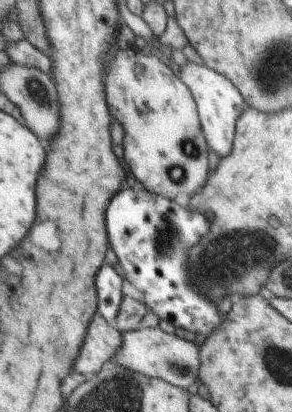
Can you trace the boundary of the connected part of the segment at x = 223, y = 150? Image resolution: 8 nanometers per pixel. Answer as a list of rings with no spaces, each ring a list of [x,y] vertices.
[[[187,61],[184,66],[177,68],[176,72],[181,81],[184,81],[185,85],[188,85],[188,88],[192,90],[193,97],[200,107],[201,125],[204,125],[209,147],[220,157],[229,155],[232,145],[235,143],[236,125],[248,108],[243,97],[241,97],[241,93],[237,91],[237,87],[229,79],[203,64]]]

